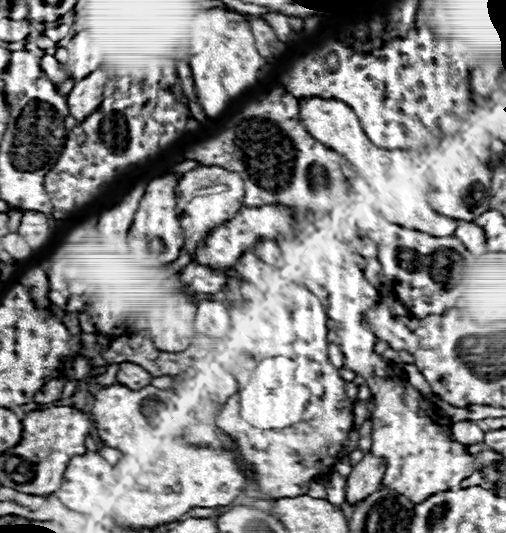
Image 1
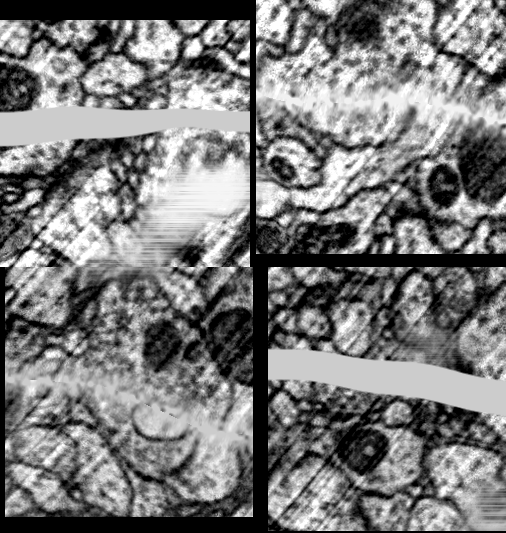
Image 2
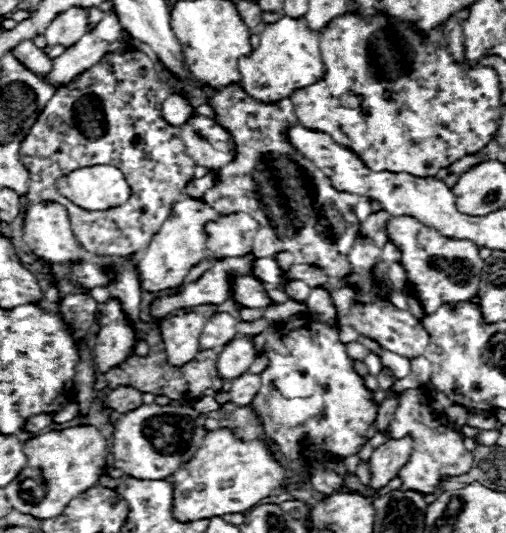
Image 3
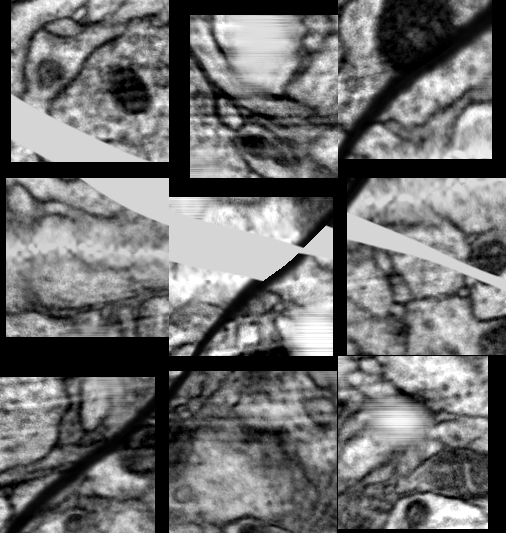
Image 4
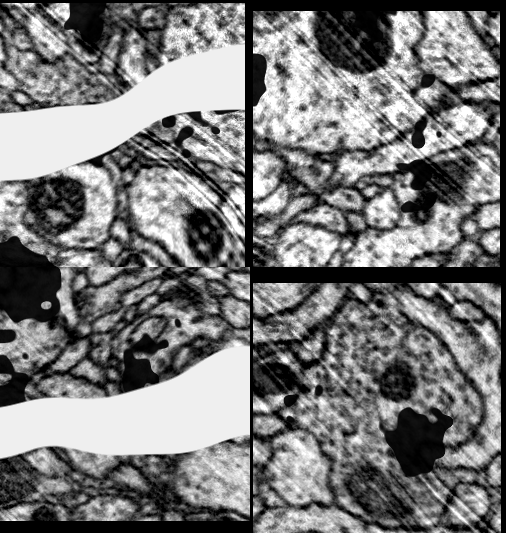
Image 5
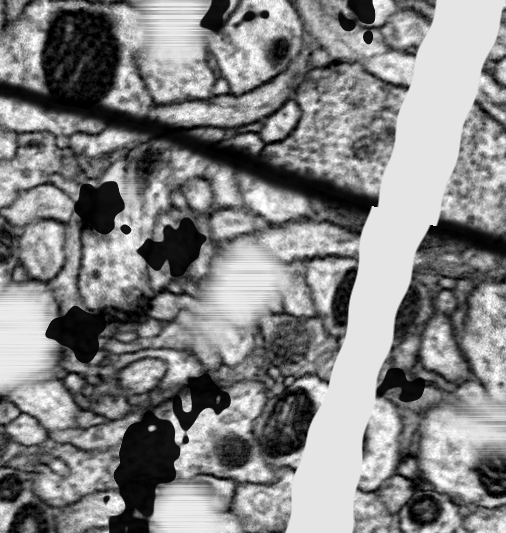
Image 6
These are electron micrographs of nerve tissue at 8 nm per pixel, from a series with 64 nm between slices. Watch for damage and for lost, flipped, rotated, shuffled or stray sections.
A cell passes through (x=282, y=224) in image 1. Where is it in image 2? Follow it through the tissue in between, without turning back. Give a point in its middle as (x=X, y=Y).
(x=50, y=494)

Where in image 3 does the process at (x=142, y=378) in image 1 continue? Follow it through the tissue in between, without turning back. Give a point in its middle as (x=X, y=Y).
(x=123, y=400)

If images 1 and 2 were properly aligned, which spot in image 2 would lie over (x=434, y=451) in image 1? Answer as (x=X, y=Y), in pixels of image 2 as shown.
(x=63, y=216)

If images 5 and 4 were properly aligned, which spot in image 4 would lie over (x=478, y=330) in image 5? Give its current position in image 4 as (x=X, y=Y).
(x=49, y=45)

